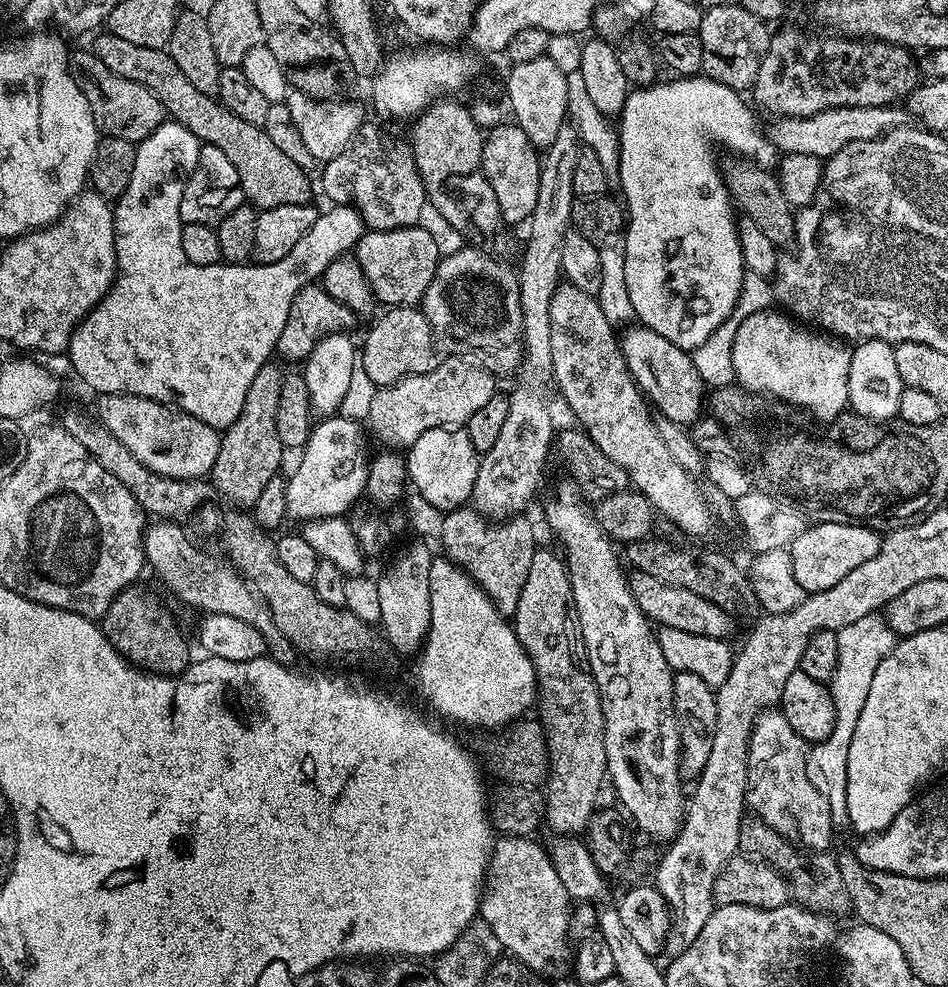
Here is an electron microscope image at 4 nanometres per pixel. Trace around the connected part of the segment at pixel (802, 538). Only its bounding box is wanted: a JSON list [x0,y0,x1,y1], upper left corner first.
[790,523,881,594]

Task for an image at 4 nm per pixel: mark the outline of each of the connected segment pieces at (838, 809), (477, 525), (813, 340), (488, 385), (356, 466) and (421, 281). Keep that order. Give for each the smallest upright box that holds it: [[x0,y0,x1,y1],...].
[[810,614,898,826],[438,506,538,614],[732,311,852,421],[367,355,497,450],[285,415,369,522],[356,227,442,302]]

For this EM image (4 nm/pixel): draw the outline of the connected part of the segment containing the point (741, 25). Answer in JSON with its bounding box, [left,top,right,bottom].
[698,2,770,90]

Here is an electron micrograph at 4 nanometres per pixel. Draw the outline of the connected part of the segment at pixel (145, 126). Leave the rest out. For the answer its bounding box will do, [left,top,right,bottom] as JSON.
[70,51,165,142]

